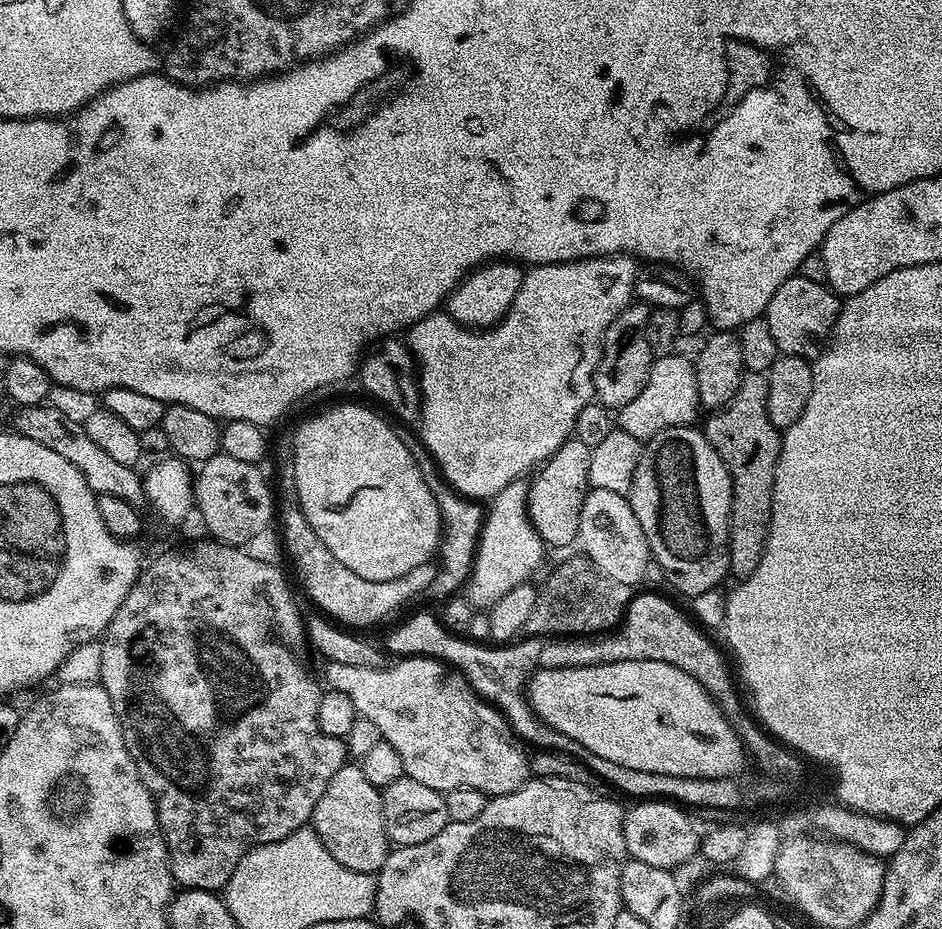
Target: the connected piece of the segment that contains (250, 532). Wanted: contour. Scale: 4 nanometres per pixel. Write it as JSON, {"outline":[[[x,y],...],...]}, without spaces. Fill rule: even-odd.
{"outline":[[[217,452],[215,456],[211,456],[210,459],[203,461],[199,465],[198,471],[195,473],[194,476],[194,508],[195,511],[198,513],[200,511],[200,520],[202,523],[208,527],[208,532],[213,541],[219,542],[221,544],[230,544],[233,546],[244,546],[247,540],[252,540],[255,538],[256,535],[259,534],[260,531],[263,530],[264,527],[267,526],[268,523],[273,523],[274,520],[274,496],[272,500],[272,492],[268,489],[268,480],[266,477],[263,476],[262,473],[259,471],[261,470],[257,465],[251,464],[250,462],[238,462],[238,458],[230,458],[226,455],[225,452]]]}

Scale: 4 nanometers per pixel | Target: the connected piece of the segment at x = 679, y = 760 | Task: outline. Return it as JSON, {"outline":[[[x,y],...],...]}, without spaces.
{"outline":[[[627,660],[609,664],[591,664],[573,668],[537,668],[526,685],[526,699],[534,714],[544,724],[574,738],[590,754],[618,762],[630,770],[646,770],[650,774],[670,774],[678,778],[726,780],[746,761],[746,749],[731,720],[712,701],[704,685],[684,668],[670,662]]]}

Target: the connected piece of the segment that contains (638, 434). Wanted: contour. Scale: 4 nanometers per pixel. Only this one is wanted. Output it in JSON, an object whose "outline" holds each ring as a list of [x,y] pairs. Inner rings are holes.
{"outline":[[[679,354],[658,356],[653,359],[638,398],[634,398],[634,402],[626,402],[626,406],[618,410],[618,428],[641,442],[647,442],[663,428],[695,425],[696,411],[701,411],[701,408],[693,361]]]}

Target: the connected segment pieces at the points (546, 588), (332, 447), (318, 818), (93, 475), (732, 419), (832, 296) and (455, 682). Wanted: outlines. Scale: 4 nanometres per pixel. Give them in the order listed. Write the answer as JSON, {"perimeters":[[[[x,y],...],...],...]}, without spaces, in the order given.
{"perimeters":[[[[577,554],[573,560],[560,564],[548,576],[548,581],[539,585],[534,602],[534,611],[524,627],[524,636],[547,636],[549,638],[567,638],[569,636],[594,636],[607,633],[615,629],[624,619],[624,612],[628,609],[634,595],[631,584],[614,582],[614,578],[607,576],[602,570],[598,570],[592,561],[583,555]]],[[[340,404],[337,408],[328,408],[325,412],[320,412],[297,426],[296,437],[292,440],[292,480],[296,483],[294,491],[302,514],[306,514],[306,522],[310,522],[314,534],[318,534],[318,538],[326,542],[326,550],[330,550],[330,554],[334,554],[334,558],[338,558],[342,566],[354,570],[358,578],[370,578],[370,582],[390,582],[394,578],[402,578],[410,574],[410,570],[429,563],[433,559],[432,555],[435,554],[436,547],[442,544],[442,521],[438,502],[434,502],[434,494],[430,486],[422,482],[422,474],[414,458],[410,458],[410,450],[406,450],[400,432],[392,429],[378,413],[371,412],[360,404]]],[[[346,762],[330,778],[326,794],[318,798],[318,806],[310,821],[318,838],[334,854],[342,866],[359,872],[377,873],[386,862],[390,851],[390,841],[386,834],[386,818],[382,810],[384,797],[381,789],[375,788],[362,774],[359,763]]],[[[51,403],[30,404],[19,409],[20,412],[13,418],[11,427],[19,436],[30,438],[34,442],[42,442],[49,450],[54,450],[61,458],[66,458],[70,466],[74,466],[86,478],[86,486],[101,496],[122,498],[122,502],[139,505],[145,499],[144,481],[141,473],[131,464],[114,462],[106,450],[101,450],[84,433],[83,423],[79,419],[71,420],[60,408],[51,408]]],[[[745,371],[740,377],[740,385],[734,398],[723,408],[713,411],[712,416],[702,431],[710,442],[710,446],[722,458],[732,479],[732,513],[728,519],[728,567],[737,581],[744,581],[758,570],[758,562],[762,562],[762,554],[768,537],[768,527],[772,521],[772,487],[776,481],[776,467],[780,457],[781,429],[775,428],[770,422],[770,414],[766,414],[766,394],[768,378],[763,372]]],[[[794,275],[774,293],[770,298],[770,306],[766,319],[770,326],[770,334],[774,334],[777,353],[785,356],[802,356],[815,358],[828,343],[836,319],[840,316],[842,300],[827,283],[812,282],[802,275]]],[[[405,656],[395,662],[397,664],[389,668],[358,666],[354,662],[328,662],[323,665],[323,683],[333,692],[346,694],[346,698],[354,702],[357,717],[378,726],[380,738],[390,742],[390,746],[394,746],[394,750],[398,750],[402,757],[404,775],[414,778],[414,782],[422,782],[422,786],[430,786],[430,790],[446,793],[469,788],[482,790],[489,798],[510,794],[529,780],[529,753],[524,753],[525,749],[514,739],[508,720],[468,685],[462,673],[430,656]]]]}

